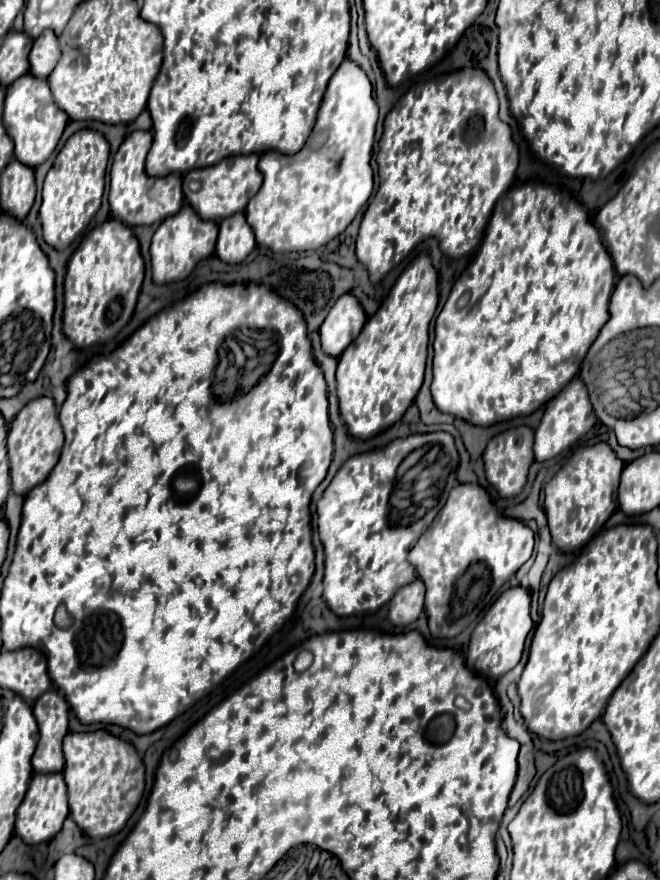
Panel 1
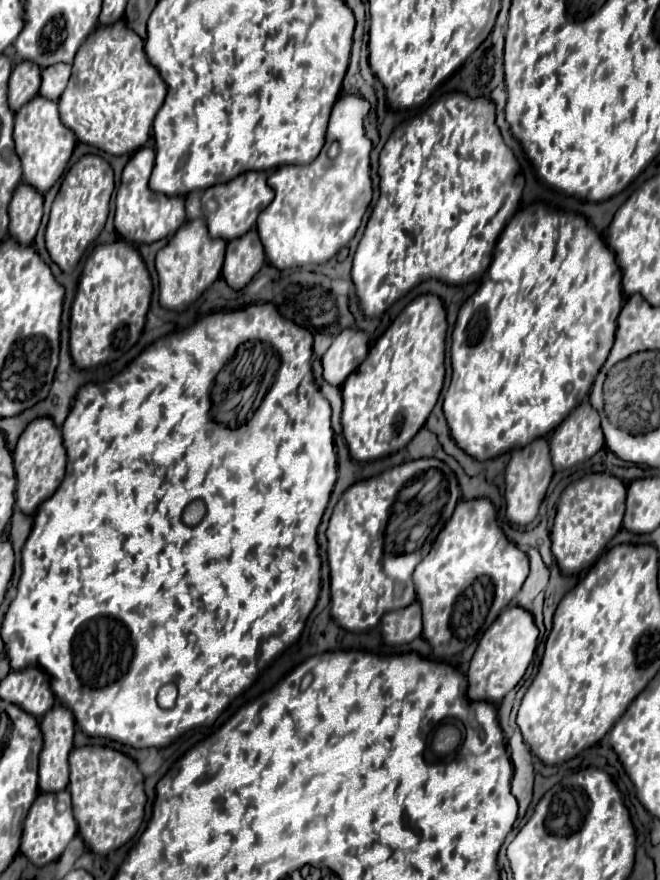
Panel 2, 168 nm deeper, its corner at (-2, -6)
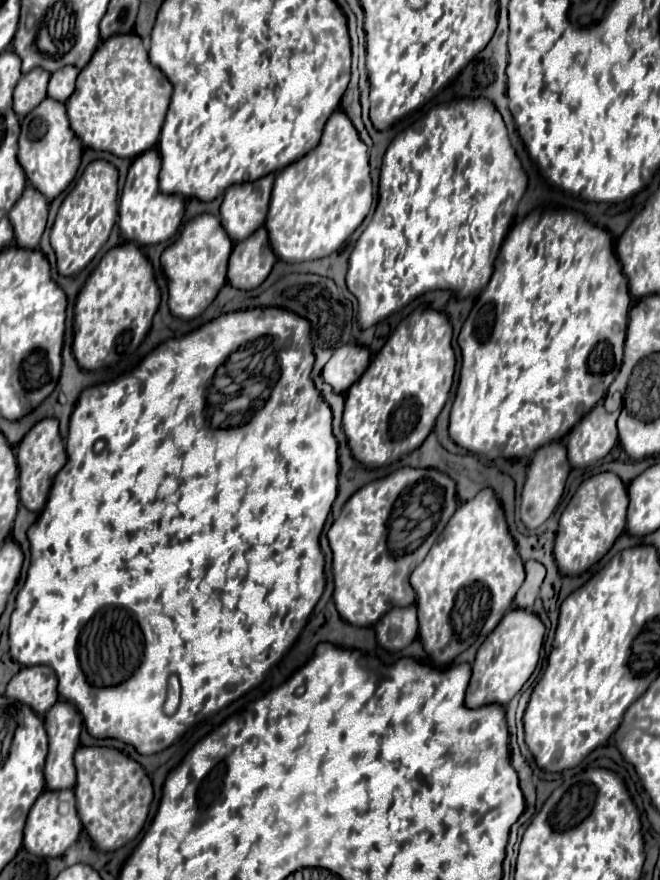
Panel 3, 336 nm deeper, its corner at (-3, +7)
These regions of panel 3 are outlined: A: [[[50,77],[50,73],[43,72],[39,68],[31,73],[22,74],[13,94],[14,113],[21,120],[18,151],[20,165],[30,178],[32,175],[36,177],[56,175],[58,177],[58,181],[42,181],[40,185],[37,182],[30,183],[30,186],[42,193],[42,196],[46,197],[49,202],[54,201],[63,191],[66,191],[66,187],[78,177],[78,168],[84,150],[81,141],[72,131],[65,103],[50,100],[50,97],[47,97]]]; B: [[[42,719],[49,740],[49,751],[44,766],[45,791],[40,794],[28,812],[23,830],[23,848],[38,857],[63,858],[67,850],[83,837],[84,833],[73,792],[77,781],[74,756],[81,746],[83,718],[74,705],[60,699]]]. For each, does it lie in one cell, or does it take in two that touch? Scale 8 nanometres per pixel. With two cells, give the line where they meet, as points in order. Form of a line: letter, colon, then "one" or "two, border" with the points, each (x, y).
A: two, border (47, 98), (33, 109), (21, 120)
B: two, border (45, 789), (59, 790), (72, 789)

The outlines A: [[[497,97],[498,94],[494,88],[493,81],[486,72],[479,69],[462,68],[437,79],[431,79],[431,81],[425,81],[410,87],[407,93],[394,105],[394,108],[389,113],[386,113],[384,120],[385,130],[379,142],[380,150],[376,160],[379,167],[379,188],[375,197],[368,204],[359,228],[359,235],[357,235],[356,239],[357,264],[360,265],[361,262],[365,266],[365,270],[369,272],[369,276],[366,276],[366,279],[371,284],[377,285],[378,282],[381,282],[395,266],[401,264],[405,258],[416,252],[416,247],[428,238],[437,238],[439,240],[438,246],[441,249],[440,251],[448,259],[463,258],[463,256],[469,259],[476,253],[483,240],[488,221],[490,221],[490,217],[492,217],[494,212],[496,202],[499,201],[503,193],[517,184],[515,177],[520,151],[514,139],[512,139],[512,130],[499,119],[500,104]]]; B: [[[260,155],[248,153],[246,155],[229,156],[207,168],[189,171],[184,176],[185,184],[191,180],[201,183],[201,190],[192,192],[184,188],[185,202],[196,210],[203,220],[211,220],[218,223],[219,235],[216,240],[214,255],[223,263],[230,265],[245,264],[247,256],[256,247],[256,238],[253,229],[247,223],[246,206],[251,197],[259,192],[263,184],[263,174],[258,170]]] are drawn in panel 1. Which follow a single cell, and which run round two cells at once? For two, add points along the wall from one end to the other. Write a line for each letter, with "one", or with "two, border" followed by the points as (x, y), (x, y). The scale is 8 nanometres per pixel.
A: one
B: two, border (245, 213), (238, 211), (222, 219), (219, 223)

